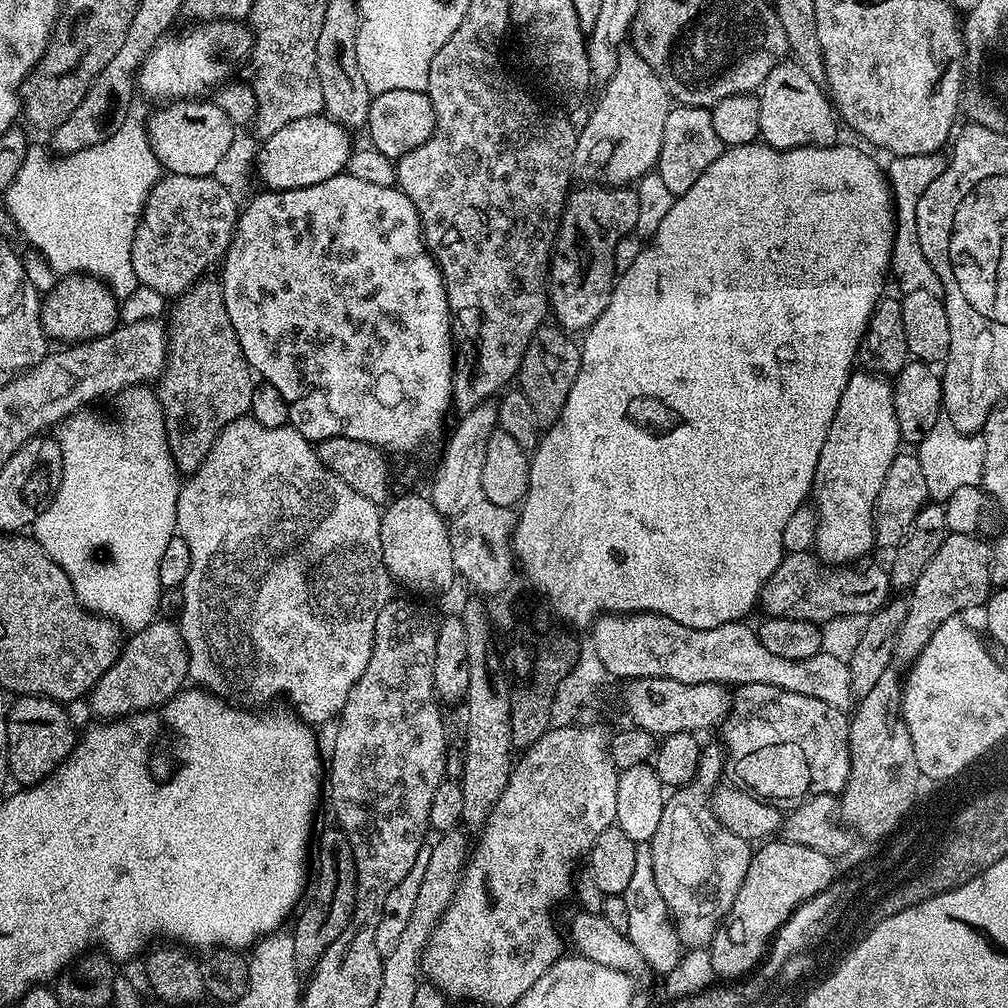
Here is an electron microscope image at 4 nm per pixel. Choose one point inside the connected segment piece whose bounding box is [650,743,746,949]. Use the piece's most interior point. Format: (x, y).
(699, 866)

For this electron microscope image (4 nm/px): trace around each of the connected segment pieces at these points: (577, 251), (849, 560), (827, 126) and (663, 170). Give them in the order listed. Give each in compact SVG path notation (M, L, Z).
M580 186L580 189L569 191L568 200L564 204L564 212L560 216L560 228L556 232L556 244L552 248L552 263L548 266L548 302L550 305L550 316L559 327L563 328L569 334L580 334L592 327L594 321L600 317L602 310L606 310L606 306L612 297L612 287L616 285L617 271L614 266L614 250L618 247L618 242L622 242L622 238L633 235L638 222L638 198L635 191L628 186Z
M856 370L853 371L852 377L848 379L846 382L846 390L842 390L842 398L838 402L838 410L834 414L834 422L830 422L830 430L826 434L826 442L822 442L822 454L818 454L818 470L814 474L814 482L812 483L812 490L810 493L811 499L814 501L814 507L816 509L816 542L814 545L814 552L817 557L825 565L828 566L848 566L851 565L853 562L858 562L854 560L860 560L863 558L864 555L867 554L868 551L871 550L871 548L874 548L874 545L876 544L876 523L874 522L874 518L872 517L872 513L876 511L876 499L878 498L878 494L882 490L882 482L886 482L886 470L890 470L890 462L894 462L894 458L896 457L897 452L901 451L902 448L902 441L900 438L900 431L898 430L898 418L894 414L894 394L892 393L893 385L889 383L885 377L877 376L875 372L870 372L867 370Z
M785 58L780 61L774 70L764 79L764 85L758 89L758 99L760 102L760 134L759 139L770 145L771 148L805 148L814 146L815 148L826 148L830 144L837 143L836 124L838 116L834 111L834 105L827 91L802 66L798 66L796 61Z
M672 106L668 109L666 126L662 130L662 150L656 160L655 171L660 173L662 183L670 190L673 198L686 194L698 178L719 158L722 145L718 134L714 134L712 113L706 108L690 108L687 106Z

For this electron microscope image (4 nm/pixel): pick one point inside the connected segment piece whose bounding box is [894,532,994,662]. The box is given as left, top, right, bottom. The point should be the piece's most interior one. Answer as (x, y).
(958, 577)

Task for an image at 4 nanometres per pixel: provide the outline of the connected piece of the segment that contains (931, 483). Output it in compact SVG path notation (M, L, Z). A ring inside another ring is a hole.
M942 414L931 427L919 445L916 453L921 463L929 497L936 502L951 499L964 488L976 487L981 483L981 472L984 469L984 440L976 434L958 431L950 422L947 414Z

